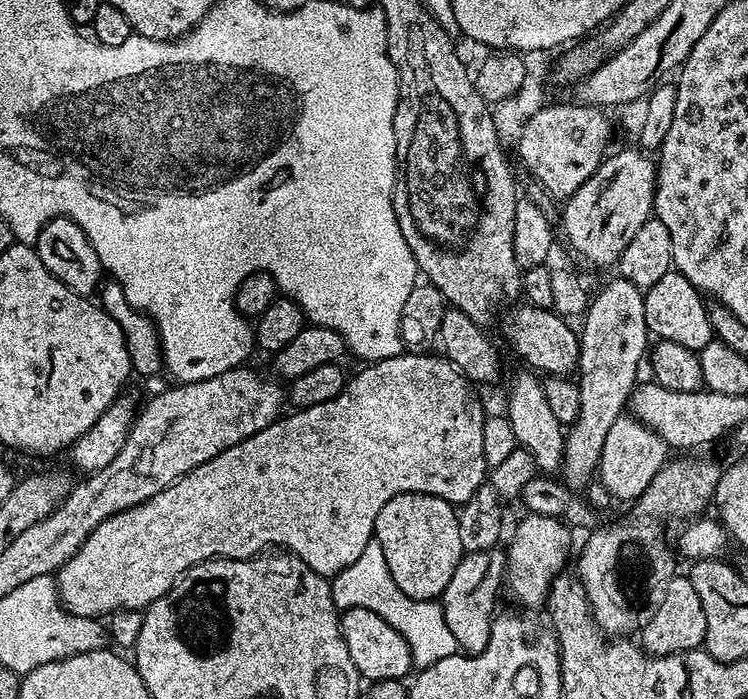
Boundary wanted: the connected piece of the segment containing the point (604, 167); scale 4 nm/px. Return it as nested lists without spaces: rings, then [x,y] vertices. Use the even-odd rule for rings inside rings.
[[[636,146],[614,152],[573,196],[567,197],[565,204],[568,205],[564,208],[564,232],[569,246],[594,266],[615,265],[622,250],[630,246],[630,238],[634,238],[653,215],[657,161]]]

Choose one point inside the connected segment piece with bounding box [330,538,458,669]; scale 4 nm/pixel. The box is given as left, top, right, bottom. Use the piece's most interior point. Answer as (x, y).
(366, 584)

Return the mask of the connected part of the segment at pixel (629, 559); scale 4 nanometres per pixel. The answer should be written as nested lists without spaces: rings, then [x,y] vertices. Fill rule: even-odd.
[[[669,459],[662,470],[654,474],[654,482],[650,482],[631,505],[632,513],[625,518],[624,524],[612,524],[609,528],[600,526],[587,533],[588,541],[580,552],[574,572],[605,637],[631,637],[654,618],[658,597],[678,574],[678,556],[664,537],[663,524],[667,520],[684,522],[699,517],[715,497],[721,471],[721,465],[687,464],[684,460]]]

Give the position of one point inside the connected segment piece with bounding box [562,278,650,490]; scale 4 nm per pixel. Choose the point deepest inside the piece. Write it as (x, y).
(615, 337)

